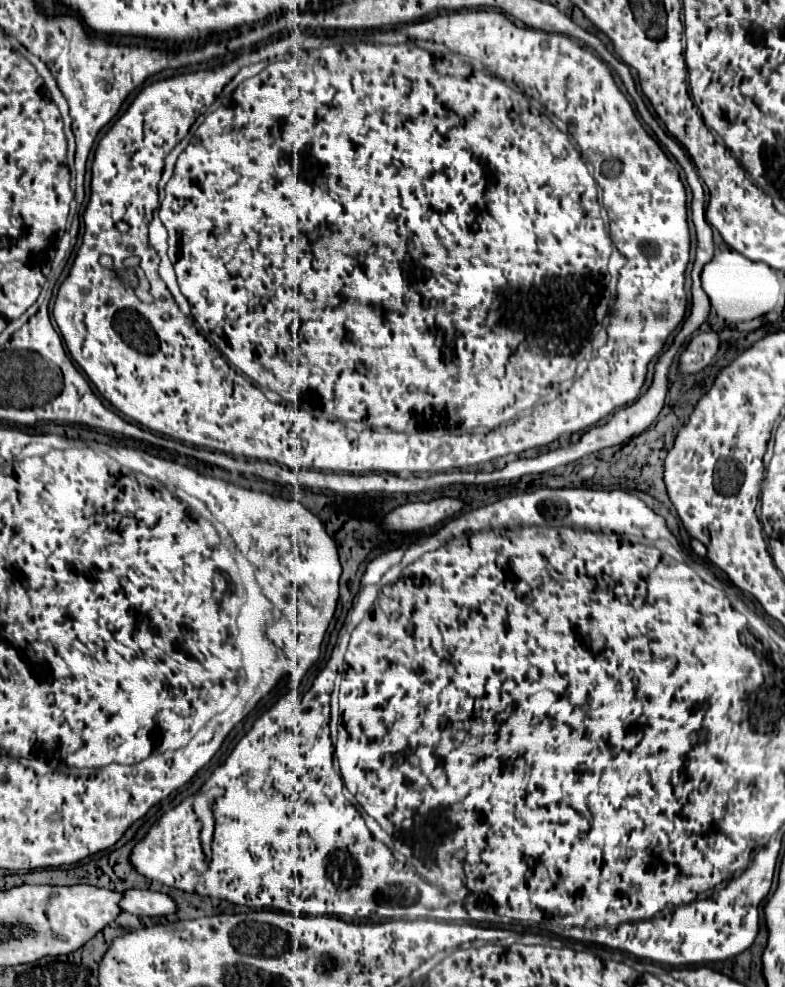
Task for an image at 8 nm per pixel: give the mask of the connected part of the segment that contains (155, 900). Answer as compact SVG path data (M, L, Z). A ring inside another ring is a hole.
M132 888L122 894L120 910L136 916L168 916L176 912L176 904L170 896L152 890Z

